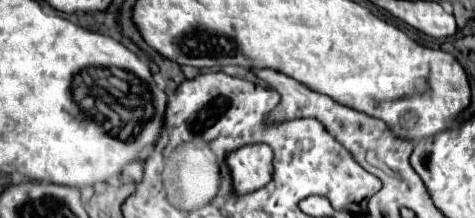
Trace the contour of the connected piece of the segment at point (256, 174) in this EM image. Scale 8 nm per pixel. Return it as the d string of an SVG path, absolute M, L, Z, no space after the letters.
M265 143L245 145L227 155L227 165L233 171L233 185L238 195L263 187L273 177L273 151Z

